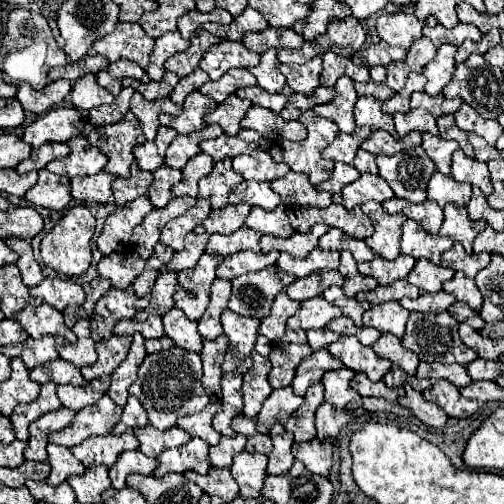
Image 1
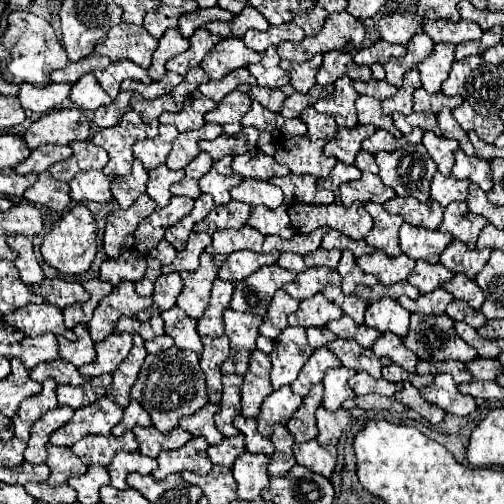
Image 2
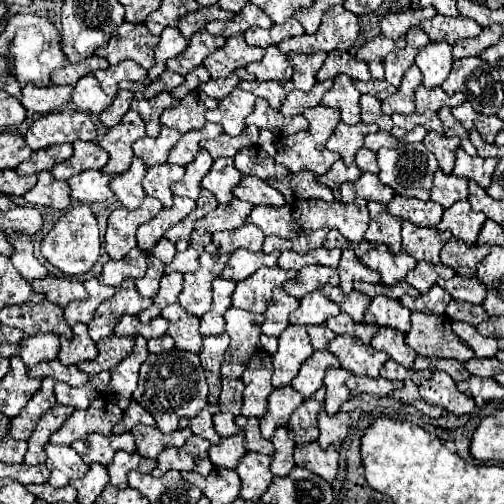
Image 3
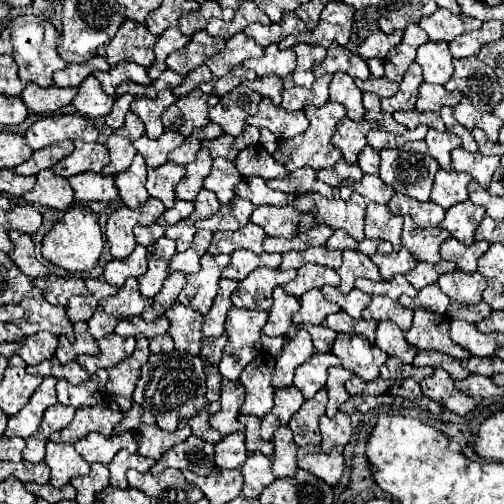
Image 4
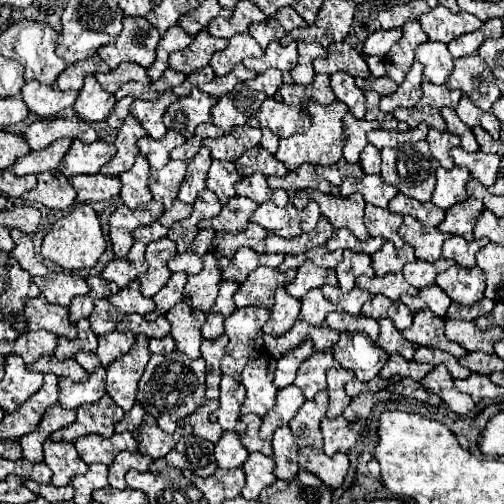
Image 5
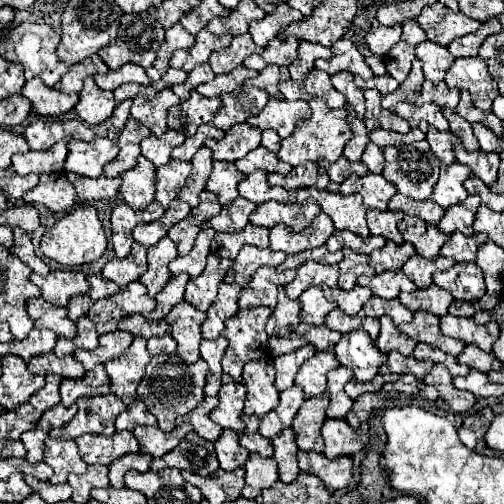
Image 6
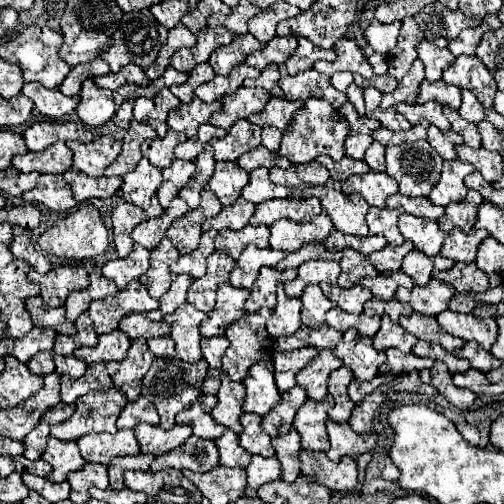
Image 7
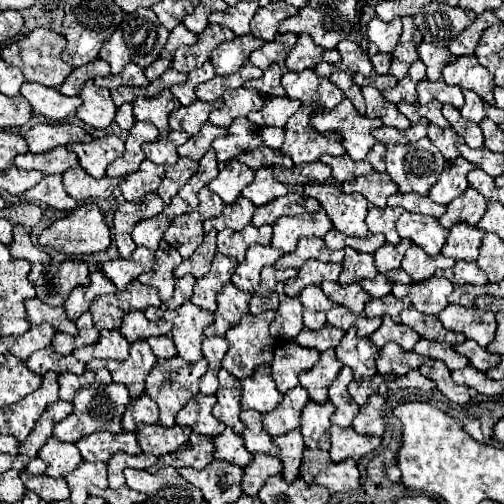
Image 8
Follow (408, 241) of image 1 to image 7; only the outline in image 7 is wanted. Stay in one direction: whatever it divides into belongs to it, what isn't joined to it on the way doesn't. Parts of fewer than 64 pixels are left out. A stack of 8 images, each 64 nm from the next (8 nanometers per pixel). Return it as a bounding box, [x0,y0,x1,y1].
[398,214,446,256]

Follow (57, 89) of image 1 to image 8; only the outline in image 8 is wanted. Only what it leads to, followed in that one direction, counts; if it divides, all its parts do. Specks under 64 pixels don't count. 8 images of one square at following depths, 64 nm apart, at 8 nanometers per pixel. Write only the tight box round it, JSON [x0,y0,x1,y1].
[20,82,82,120]

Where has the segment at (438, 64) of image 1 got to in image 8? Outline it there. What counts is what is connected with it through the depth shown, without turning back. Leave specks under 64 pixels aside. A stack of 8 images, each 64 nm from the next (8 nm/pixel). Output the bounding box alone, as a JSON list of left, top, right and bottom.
[418,42,454,80]

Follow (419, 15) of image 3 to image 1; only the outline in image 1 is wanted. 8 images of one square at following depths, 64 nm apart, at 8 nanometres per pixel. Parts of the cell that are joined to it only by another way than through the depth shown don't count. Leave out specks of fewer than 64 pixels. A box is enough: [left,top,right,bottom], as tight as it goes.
[376,12,427,50]

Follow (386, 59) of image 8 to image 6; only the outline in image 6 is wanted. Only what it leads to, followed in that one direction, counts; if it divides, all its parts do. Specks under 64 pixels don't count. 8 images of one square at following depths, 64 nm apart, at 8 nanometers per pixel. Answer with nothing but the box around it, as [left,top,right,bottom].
[366,54,386,76]

